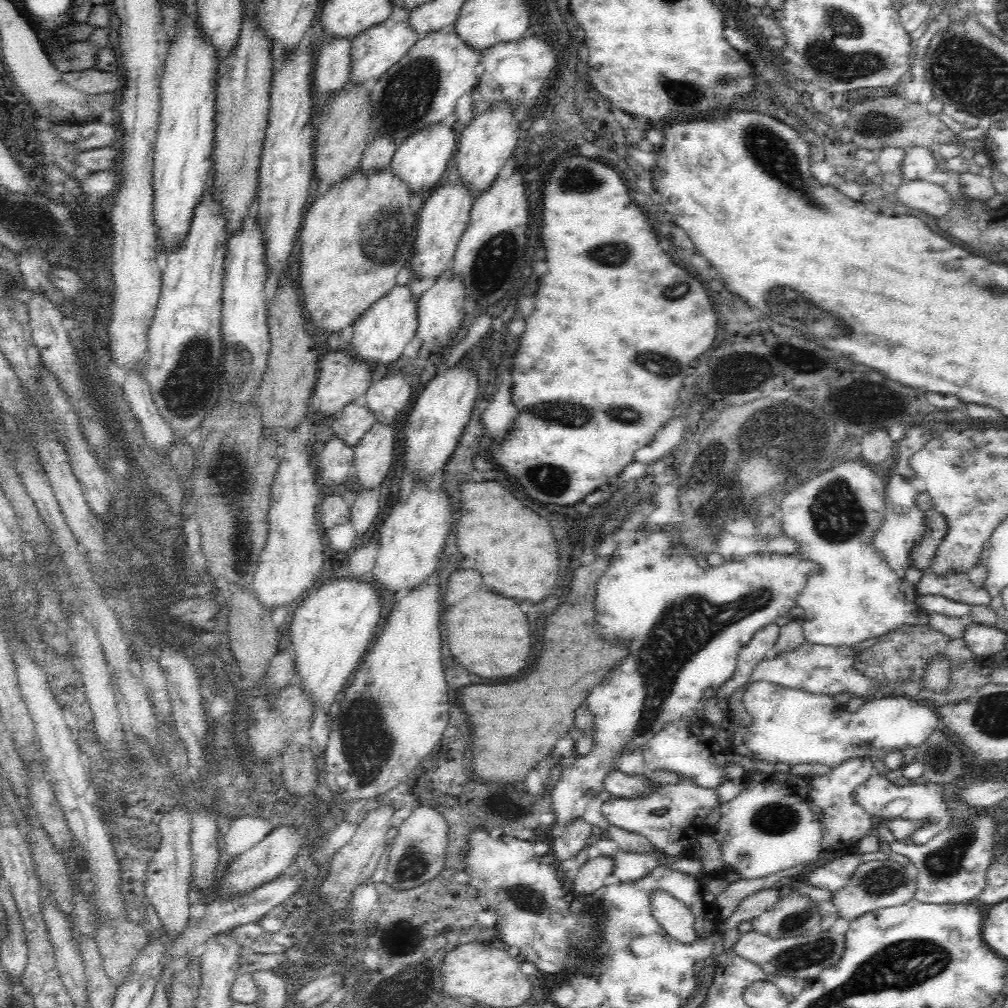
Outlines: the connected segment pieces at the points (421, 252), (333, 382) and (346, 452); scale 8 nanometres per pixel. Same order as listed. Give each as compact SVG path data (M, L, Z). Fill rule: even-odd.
M458 179L457 184L451 187L442 181L424 202L417 216L416 234L409 260L412 276L416 280L434 282L452 266L455 248L468 224L472 199L469 190Z
M343 349L322 354L317 364L316 384L312 397L318 398L318 412L326 418L340 417L346 406L349 406L359 396L364 395L374 376L370 375L370 369L365 362L360 362L354 356L348 355Z
M332 438L320 452L318 482L326 488L344 484L353 471L353 449L346 446L339 438Z

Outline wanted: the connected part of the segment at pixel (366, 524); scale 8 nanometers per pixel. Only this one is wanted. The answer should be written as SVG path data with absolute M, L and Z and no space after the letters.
M362 488L355 495L355 500L349 508L349 523L356 532L356 538L360 538L360 540L370 532L370 528L378 516L377 498L378 489L364 490Z

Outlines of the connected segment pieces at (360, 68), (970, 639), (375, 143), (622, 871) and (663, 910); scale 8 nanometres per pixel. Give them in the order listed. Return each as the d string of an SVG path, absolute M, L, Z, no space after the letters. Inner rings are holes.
M388 18L386 22L370 28L368 32L360 34L351 41L350 68L348 69L349 84L351 86L365 86L368 80L382 78L392 66L400 63L400 60L414 46L417 41L415 34L409 29L409 18L406 21L394 22Z
M968 623L961 634L966 646L979 657L990 660L997 652L1004 650L1007 633L992 625Z
M387 136L371 138L368 148L364 151L359 170L364 176L374 176L378 172L389 170L397 146Z
M618 849L616 852L612 852L609 857L614 863L614 870L611 875L620 883L648 876L659 867L658 858L650 851L640 852Z
M660 891L654 892L652 914L660 926L678 943L690 945L695 942L697 936L693 929L693 914L672 896Z

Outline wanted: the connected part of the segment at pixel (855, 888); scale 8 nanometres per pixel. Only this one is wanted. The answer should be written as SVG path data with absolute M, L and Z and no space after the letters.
M891 858L862 862L844 884L844 888L831 892L830 904L838 913L838 918L853 921L864 914L882 908L891 908L910 903L916 888L916 869L910 864L903 866Z

